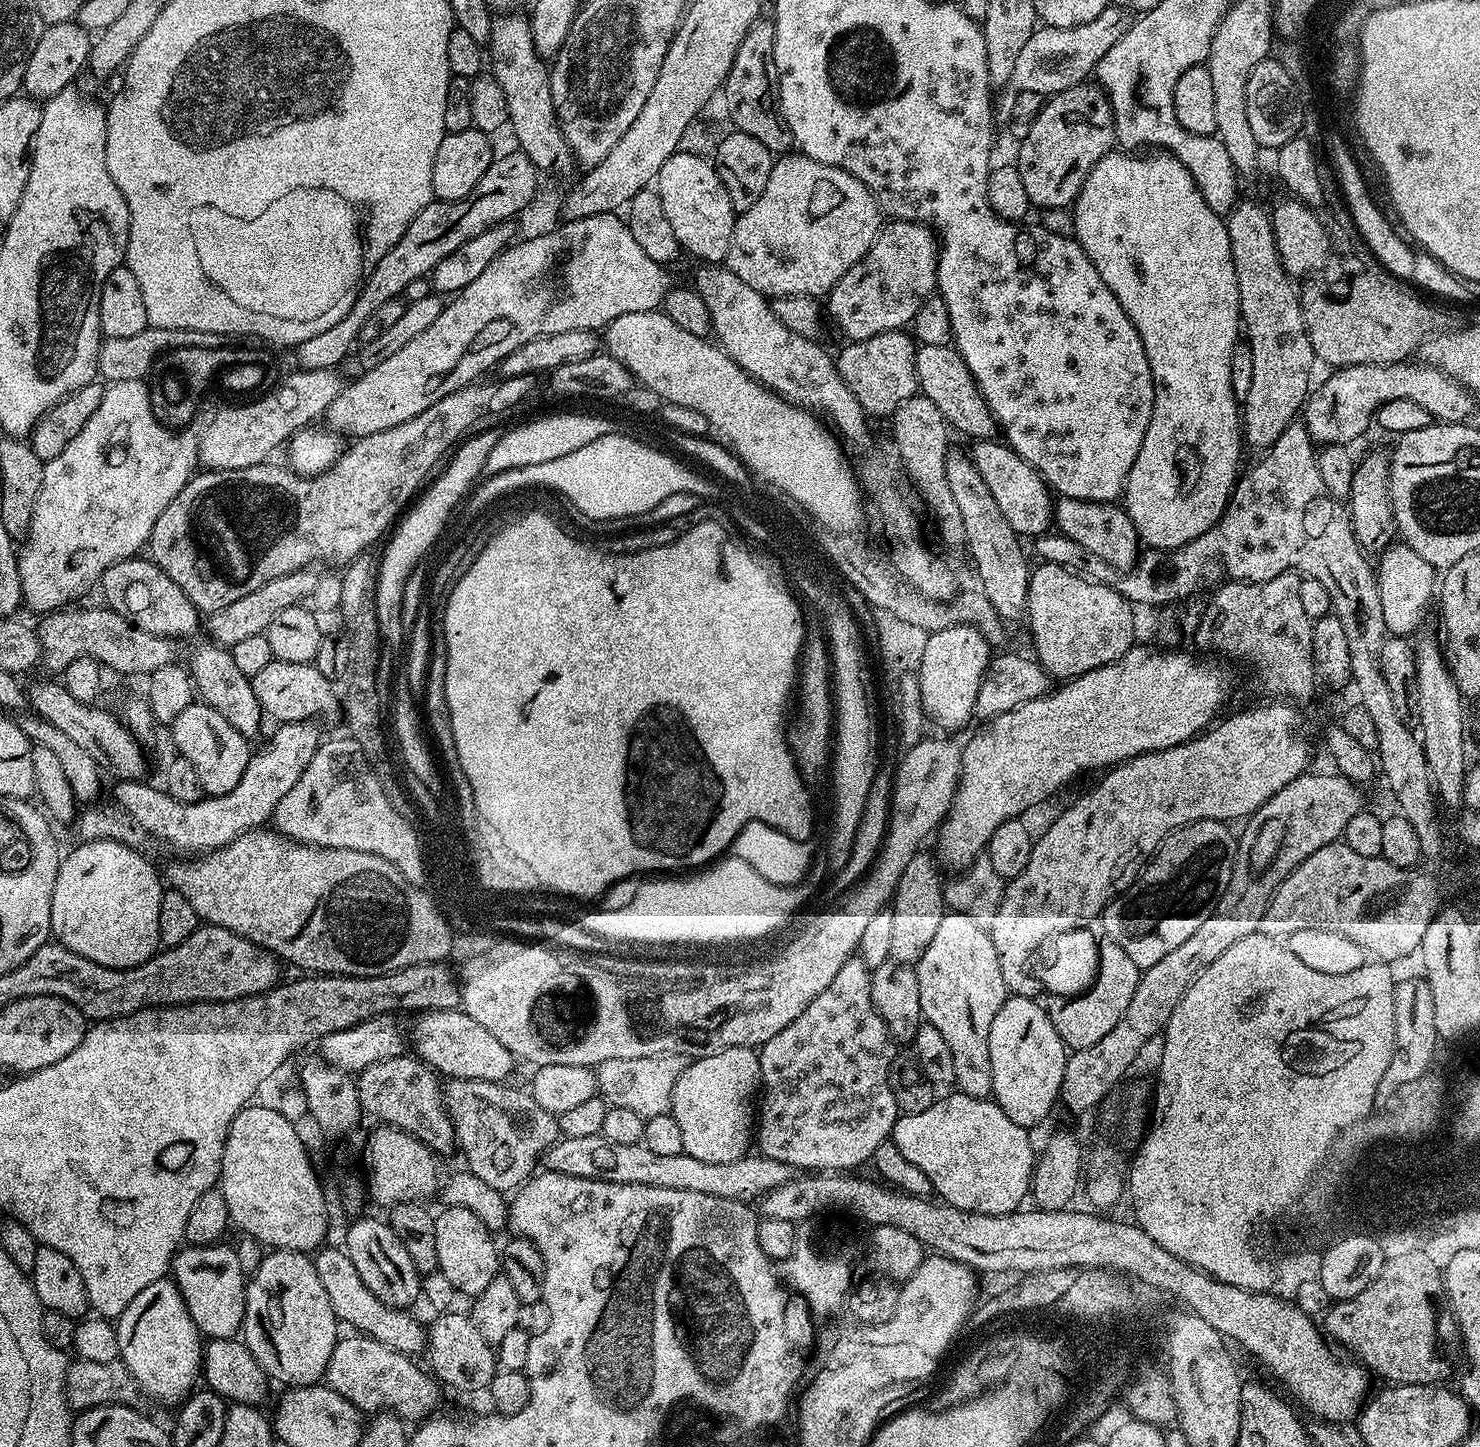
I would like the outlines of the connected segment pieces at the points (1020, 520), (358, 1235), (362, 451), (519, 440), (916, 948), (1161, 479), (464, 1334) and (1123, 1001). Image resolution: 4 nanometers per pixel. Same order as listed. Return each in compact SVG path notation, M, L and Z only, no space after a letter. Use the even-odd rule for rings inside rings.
M999 439L978 440L971 447L972 464L978 474L982 474L982 482L986 482L990 494L994 494L994 502L998 502L1002 515L1006 522L1010 522L1017 536L1035 538L1045 535L1053 523L1054 496L1040 475L1013 448Z
M383 1219L356 1220L348 1228L342 1247L347 1252L350 1262L354 1262L354 1270L358 1270L358 1278L370 1290L370 1294L378 1297L383 1304L391 1308L411 1309L415 1300L422 1296L422 1274L410 1262L410 1254L406 1246L402 1246L398 1234Z
M515 376L509 380L500 378L497 379L497 381L497 384L484 384L485 382L467 384L465 388L454 390L450 394L446 394L446 398L434 402L434 406L422 410L422 414L418 414L414 418L410 418L390 430L382 430L378 434L370 434L369 436L361 436L353 439L351 443L349 443L352 445L350 445L349 448L347 445L346 451L341 453L336 463L333 464L332 467L327 468L326 471L319 472L316 476L301 476L300 473L292 471L291 467L283 466L284 468L279 468L278 465L272 464L273 462L246 466L242 470L226 470L225 472L204 470L199 474L193 475L185 488L176 495L174 502L170 502L170 506L166 506L166 510L162 510L158 522L154 522L154 530L152 531L150 541L150 549L152 548L150 559L152 563L157 564L170 578L174 578L174 583L178 585L178 590L182 590L182 594L186 594L186 598L190 598L193 606L204 614L213 612L214 610L222 610L226 606L230 606L230 602L234 602L237 598L242 598L246 594L251 594L253 590L258 590L258 586L270 582L270 578L282 578L282 574L290 574L299 568L307 568L315 565L317 563L315 560L333 560L334 563L340 564L339 566L351 564L356 557L365 555L365 553L369 551L368 547L370 547L384 531L387 533L389 529L393 527L394 521L409 507L410 501L417 495L421 485L433 475L432 467L434 467L436 463L439 465L441 461L455 449L456 445L465 439L465 437L481 423L479 420L482 419L487 412L495 410L496 399L498 399L499 396L500 404L504 408L516 408L525 403L520 399L520 392L524 392L524 388L528 388L528 384L524 384L524 380L519 380L519 378ZM204 484L216 485L204 496Z
M560 412L557 416L544 416L533 424L520 424L509 432L505 431L498 446L494 446L490 464L493 469L496 467L500 472L511 473L538 462L554 462L554 458L574 454L574 450L582 450L582 446L590 446L590 442L598 442L598 438L613 435L616 431L614 421L604 416L591 416L588 412Z
M921 850L914 858L910 858L906 870L902 870L902 878L898 878L898 886L890 901L893 922L889 957L898 964L915 966L918 963L922 954L926 954L926 946L930 946L930 941L934 939L938 926L942 926L942 918L946 914L941 869L937 861L926 853L927 851Z
M1113 150L1103 156L1090 170L1082 190L1078 194L1074 207L1071 209L1074 218L1074 238L1080 244L1080 249L1090 258L1094 270L1110 286L1114 298L1122 306L1122 310L1130 318L1130 322L1138 330L1142 338L1144 353L1150 366L1150 374L1154 382L1154 406L1152 417L1146 426L1146 434L1142 438L1142 450L1138 450L1138 458L1134 458L1134 466L1130 466L1130 474L1124 480L1122 507L1128 513L1130 522L1134 522L1137 536L1149 549L1171 550L1197 540L1206 530L1213 528L1225 508L1232 499L1232 489L1235 488L1238 473L1241 471L1240 448L1242 449L1242 416L1238 411L1238 397L1230 386L1230 358L1238 337L1242 332L1240 319L1240 299L1238 298L1238 278L1234 270L1234 258L1230 250L1230 234L1225 217L1221 213L1210 210L1206 206L1206 198L1198 190L1194 178L1179 159L1170 152L1156 150L1149 160L1135 160L1135 155L1119 156L1119 151Z
M456 1311L439 1313L435 1317L436 1321L433 1322L432 1328L430 1324L427 1329L426 1357L428 1356L429 1364L427 1367L441 1385L449 1384L460 1392L483 1393L498 1371L496 1350L493 1345L486 1342L486 1338L482 1338L471 1315L464 1313L463 1316L462 1313Z
M1104 938L1101 941L1095 983L1078 996L1061 999L1057 1008L1053 1007L1050 1012L1054 1030L1058 1030L1058 1038L1062 1038L1065 1048L1069 1050L1094 1046L1094 1042L1110 1034L1122 1014L1126 1014L1126 1006L1130 1006L1130 998L1134 998L1134 990L1140 981L1142 969L1130 962L1130 954L1126 954L1126 950L1112 940Z

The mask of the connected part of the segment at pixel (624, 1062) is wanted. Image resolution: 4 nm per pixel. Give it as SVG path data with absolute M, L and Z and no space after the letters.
M682 1055L611 1059L597 1065L597 1089L611 1107L633 1110L644 1119L657 1117L658 1114L671 1111L673 1088L689 1063L689 1057Z

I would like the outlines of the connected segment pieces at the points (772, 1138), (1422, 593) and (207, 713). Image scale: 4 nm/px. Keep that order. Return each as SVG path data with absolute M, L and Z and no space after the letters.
M853 958L846 961L842 970L838 970L838 975L830 981L830 986L826 986L826 990L822 990L822 994L818 994L818 998L814 998L814 1002L810 1002L810 1006L806 1006L806 1010L802 1010L802 1014L798 1014L798 1018L794 1018L794 1022L790 1022L790 1026L786 1026L786 1030L778 1030L778 1034L774 1034L774 1038L759 1045L762 1095L758 1100L758 1123L754 1128L754 1140L758 1145L759 1155L774 1158L774 1162L784 1162L792 1169L803 1170L808 1174L844 1174L849 1170L859 1169L856 1168L859 1164L867 1165L871 1161L874 1150L878 1150L878 1146L882 1146L882 1142L890 1139L892 1127L902 1112L894 1098L894 1090L890 1090L888 1081L892 1059L898 1054L898 1048L892 1035L888 1033L888 1027L882 1022L878 1010L872 1005L871 981L872 973L863 960Z
M1403 542L1391 543L1380 556L1380 568L1376 572L1378 590L1382 598L1382 618L1389 633L1394 636L1411 637L1426 612L1428 602L1433 601L1438 588L1438 572L1426 558L1418 558L1414 550Z
M194 702L174 718L170 725L172 740L176 743L175 751L185 756L198 770L198 782L202 782L205 793L209 796L221 796L234 786L238 786L240 774L246 770L250 755L249 737L244 736L218 710L214 710L209 704Z

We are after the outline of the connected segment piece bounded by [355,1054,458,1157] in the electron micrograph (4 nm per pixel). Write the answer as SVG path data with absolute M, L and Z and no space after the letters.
M412 1054L386 1058L386 1062L374 1062L374 1066L366 1066L366 1070L355 1077L355 1081L361 1109L367 1115L369 1112L376 1122L389 1128L401 1128L441 1157L457 1151L454 1126L448 1117L448 1107L444 1105L441 1077L423 1060Z

